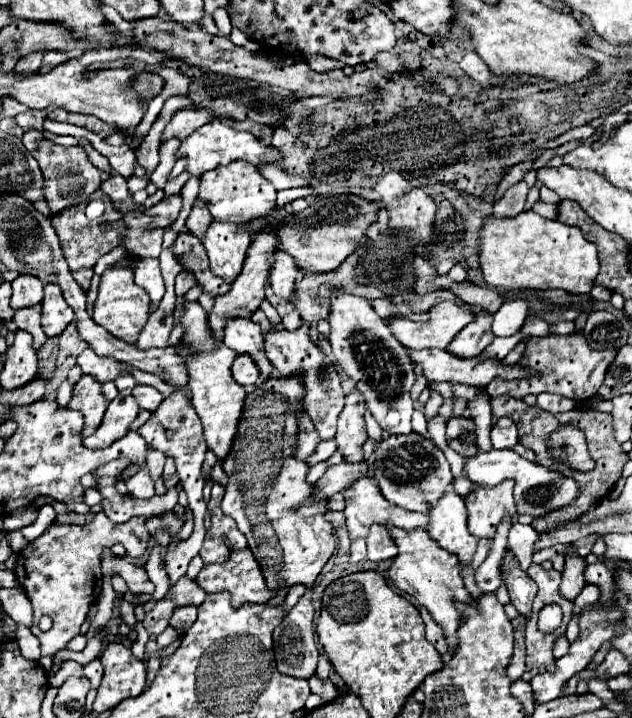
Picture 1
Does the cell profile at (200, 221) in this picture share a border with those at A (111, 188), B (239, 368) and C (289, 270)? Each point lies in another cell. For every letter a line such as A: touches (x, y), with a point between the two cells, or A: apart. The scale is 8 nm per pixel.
A: apart
B: apart
C: apart

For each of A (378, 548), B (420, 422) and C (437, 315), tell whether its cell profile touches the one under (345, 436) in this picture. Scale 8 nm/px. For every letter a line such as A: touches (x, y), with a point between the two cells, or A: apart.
A: apart
B: apart
C: apart

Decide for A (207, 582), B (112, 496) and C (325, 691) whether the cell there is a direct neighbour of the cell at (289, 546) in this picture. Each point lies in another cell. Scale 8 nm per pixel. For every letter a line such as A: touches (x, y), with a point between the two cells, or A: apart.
A: touches (260, 569)
B: apart
C: apart

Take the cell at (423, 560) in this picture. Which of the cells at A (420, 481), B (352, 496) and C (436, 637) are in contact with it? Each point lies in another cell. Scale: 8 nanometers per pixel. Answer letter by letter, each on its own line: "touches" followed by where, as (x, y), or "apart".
A: apart
B: touches (404, 529)
C: touches (438, 626)

